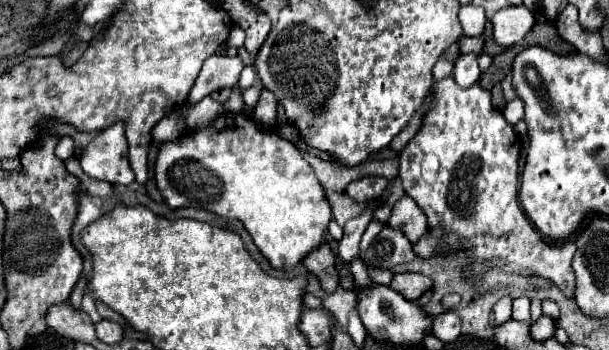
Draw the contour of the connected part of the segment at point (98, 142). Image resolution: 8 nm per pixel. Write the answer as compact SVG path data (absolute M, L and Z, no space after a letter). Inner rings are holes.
M115 122L107 130L101 130L83 150L81 168L87 176L103 180L109 184L131 184L135 174L127 160L127 142L125 128L121 122Z

